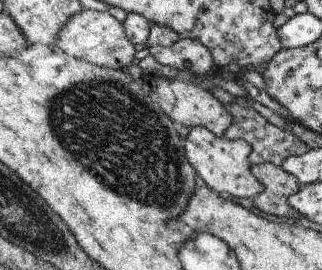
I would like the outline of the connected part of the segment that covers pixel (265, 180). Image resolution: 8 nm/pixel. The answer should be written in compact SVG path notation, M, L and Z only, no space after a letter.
M272 163L251 165L251 171L264 185L264 190L253 199L254 206L268 214L299 218L301 214L288 202L288 197L300 188L293 174Z

